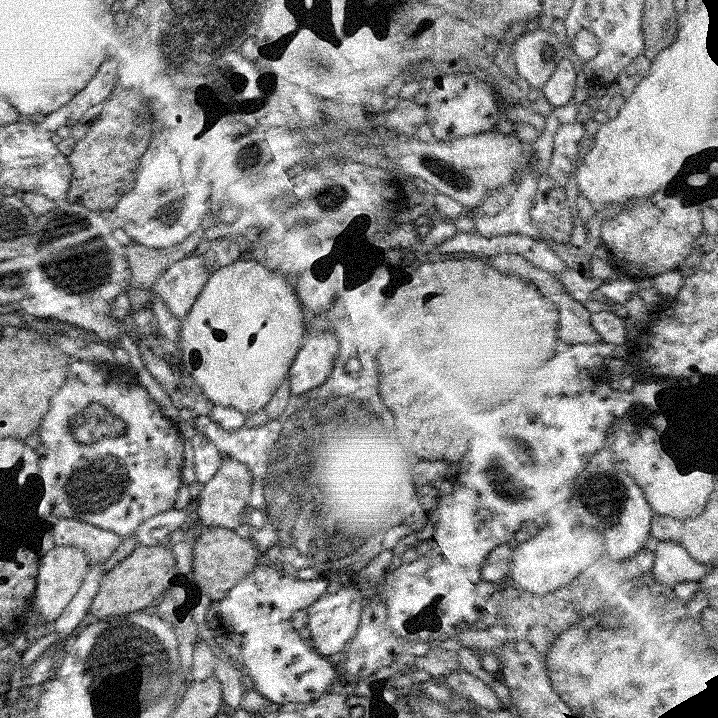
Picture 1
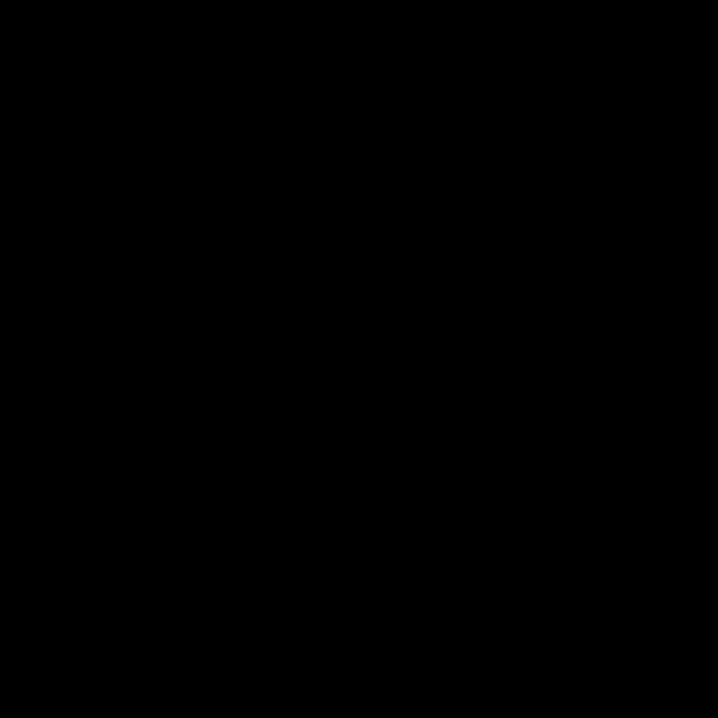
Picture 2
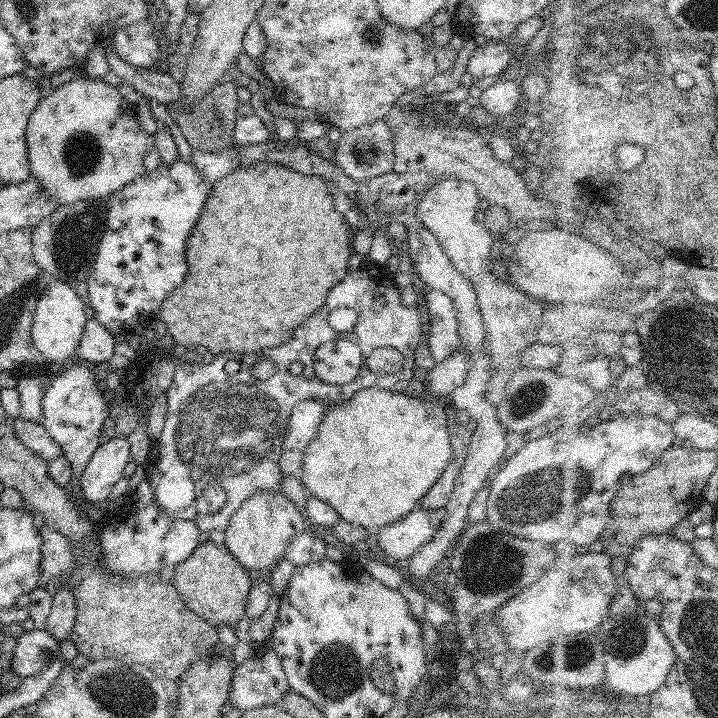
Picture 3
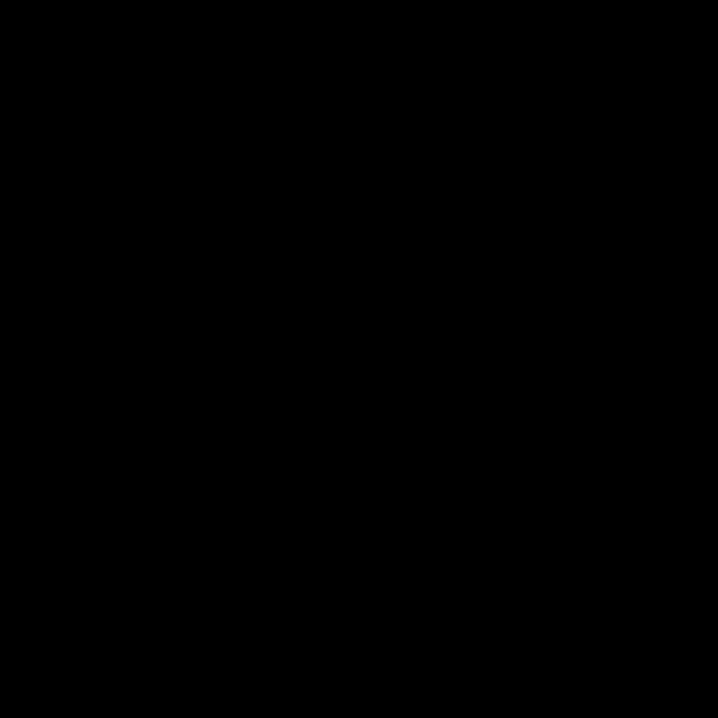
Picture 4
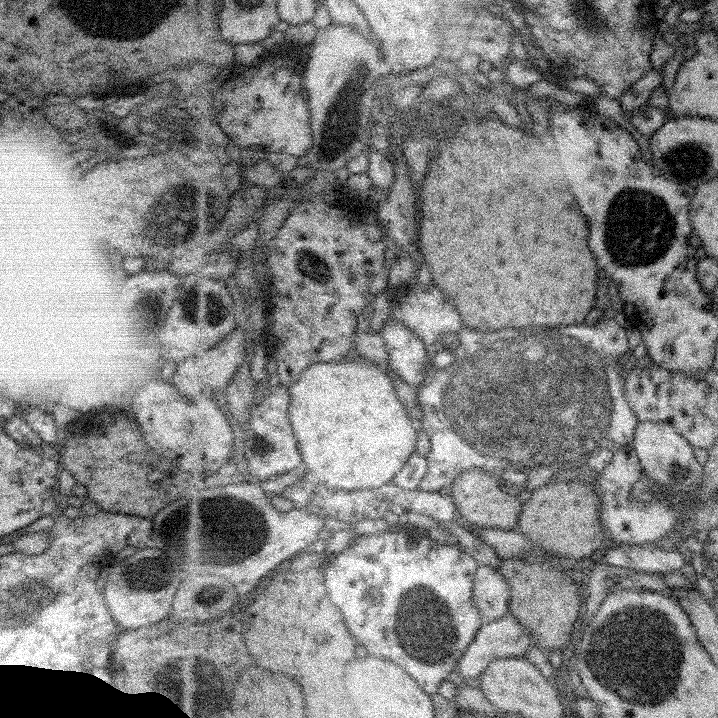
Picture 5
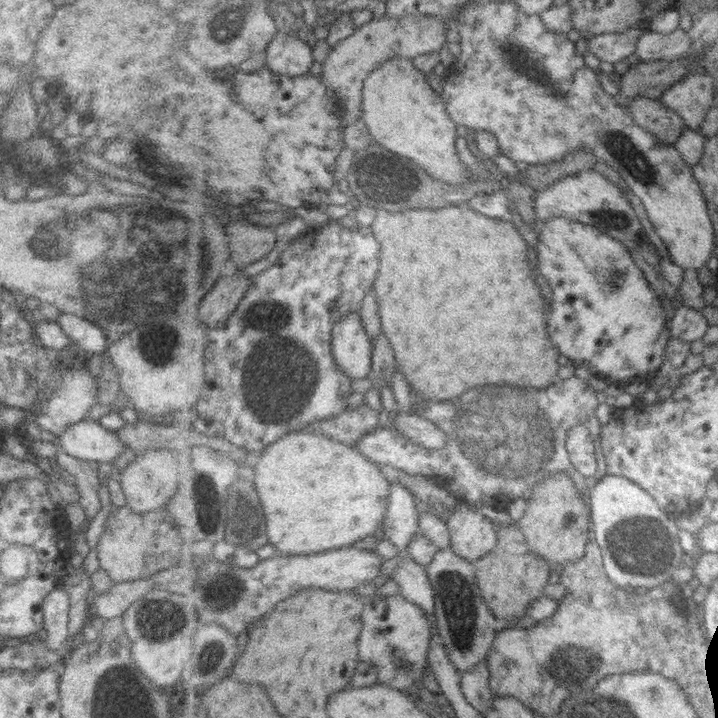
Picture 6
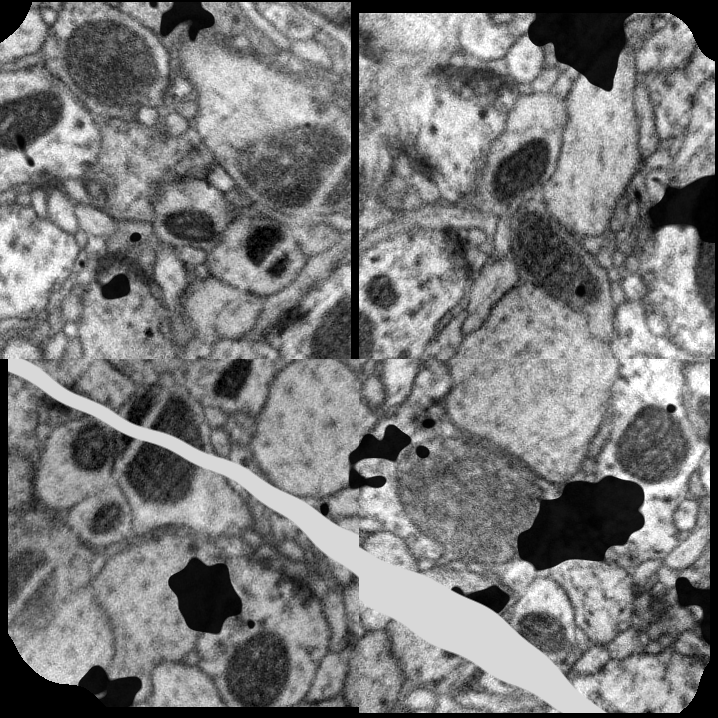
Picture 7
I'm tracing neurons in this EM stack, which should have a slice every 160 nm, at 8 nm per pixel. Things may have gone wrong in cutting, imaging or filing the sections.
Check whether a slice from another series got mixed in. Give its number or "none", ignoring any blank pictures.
none

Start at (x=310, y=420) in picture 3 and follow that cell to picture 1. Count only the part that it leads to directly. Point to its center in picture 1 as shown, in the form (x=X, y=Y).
(x=316, y=363)

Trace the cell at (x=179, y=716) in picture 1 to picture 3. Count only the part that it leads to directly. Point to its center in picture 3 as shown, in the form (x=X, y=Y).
(x=60, y=616)

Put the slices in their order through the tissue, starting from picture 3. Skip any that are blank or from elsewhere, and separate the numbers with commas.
3, 1, 5, 7, 6

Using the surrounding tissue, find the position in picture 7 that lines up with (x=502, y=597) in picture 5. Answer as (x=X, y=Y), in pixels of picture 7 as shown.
(x=341, y=683)

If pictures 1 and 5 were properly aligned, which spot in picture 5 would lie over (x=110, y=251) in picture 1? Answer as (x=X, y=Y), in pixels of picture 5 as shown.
(x=224, y=502)

